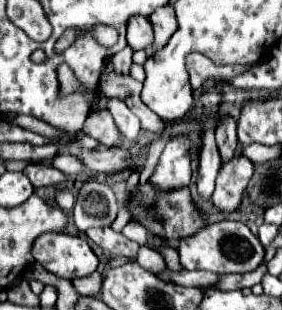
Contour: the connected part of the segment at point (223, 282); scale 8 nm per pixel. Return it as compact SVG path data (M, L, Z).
M266 266L254 270L254 274L222 274L218 278L218 284L212 286L202 286L202 288L218 288L218 290L242 290L242 288L252 288L262 280L266 272Z

